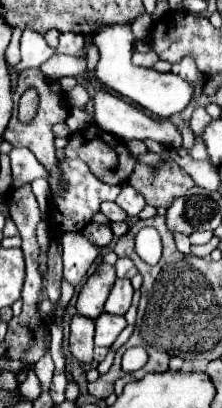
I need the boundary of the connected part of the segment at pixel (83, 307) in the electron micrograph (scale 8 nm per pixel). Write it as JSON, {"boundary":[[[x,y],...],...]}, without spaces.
{"boundary":[[[101,263],[97,271],[85,281],[77,297],[77,311],[83,317],[97,319],[103,313],[103,305],[115,283],[115,267]]]}

